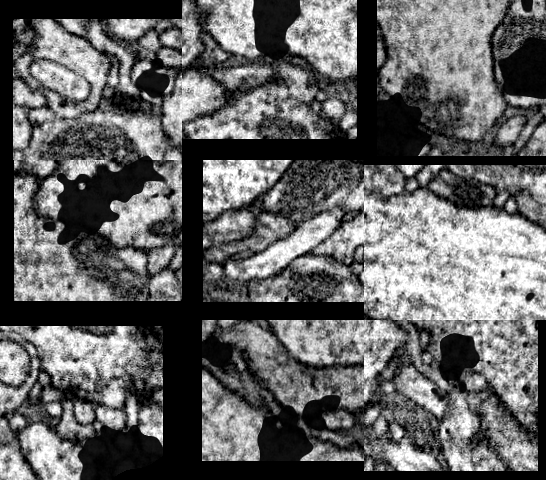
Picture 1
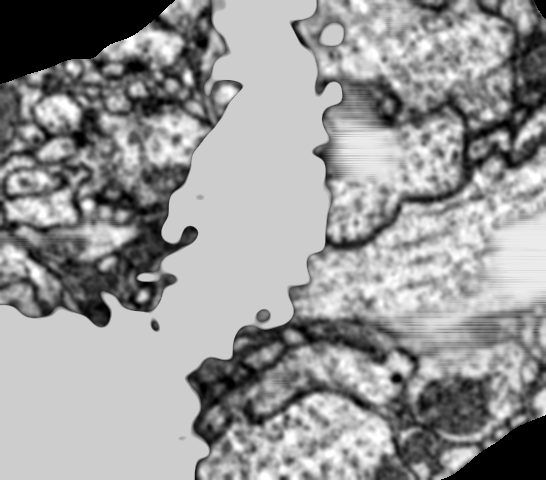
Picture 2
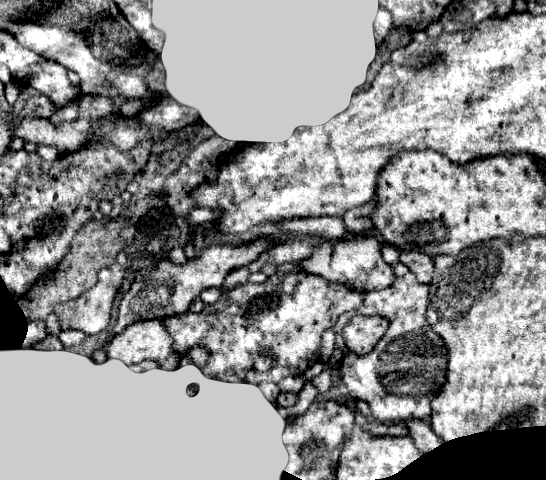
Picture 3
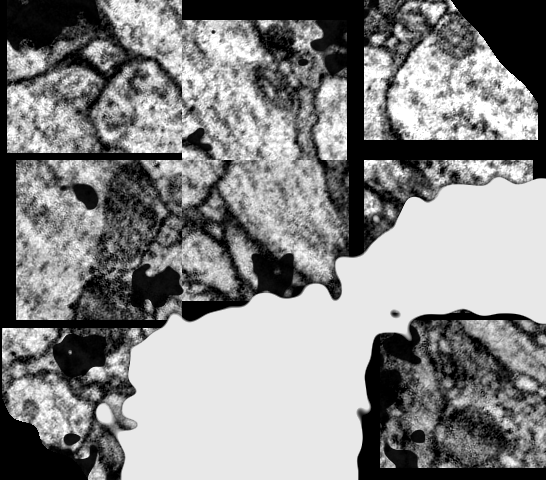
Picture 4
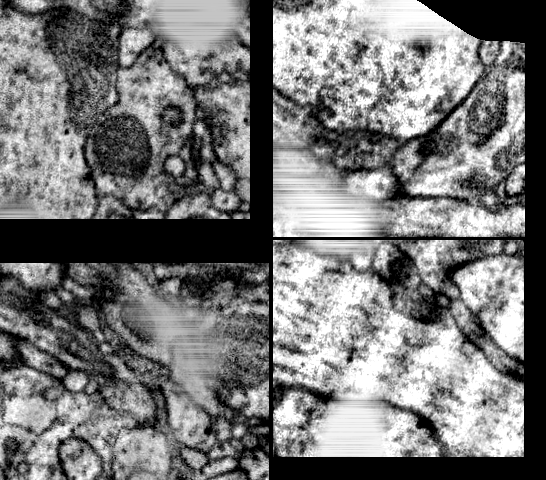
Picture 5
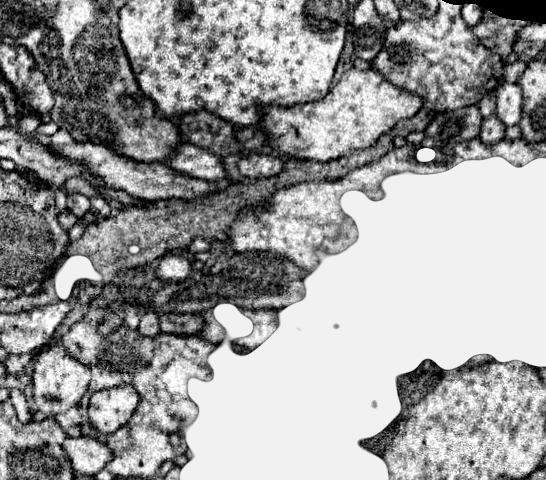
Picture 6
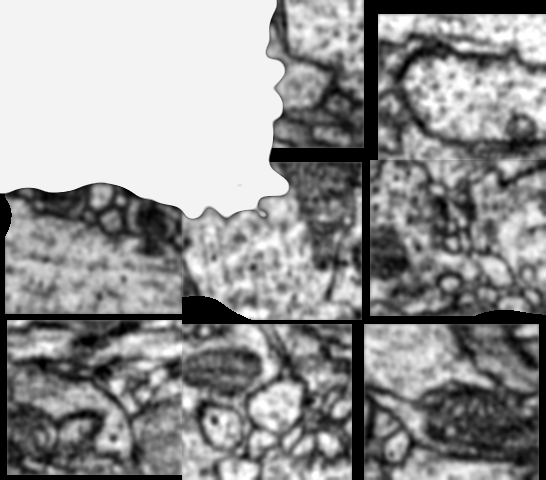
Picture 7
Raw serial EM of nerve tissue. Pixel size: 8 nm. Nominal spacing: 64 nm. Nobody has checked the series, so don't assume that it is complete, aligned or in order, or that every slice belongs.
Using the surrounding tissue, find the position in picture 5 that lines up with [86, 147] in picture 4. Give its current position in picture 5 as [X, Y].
[21, 21]

